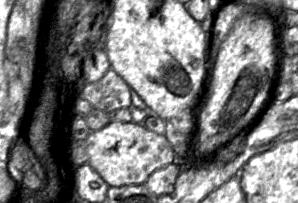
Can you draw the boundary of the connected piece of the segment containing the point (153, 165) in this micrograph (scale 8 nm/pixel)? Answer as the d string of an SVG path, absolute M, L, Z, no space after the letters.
M110 122L98 131L91 131L86 141L88 164L110 187L144 184L156 170L176 162L175 152L164 135L134 122Z

